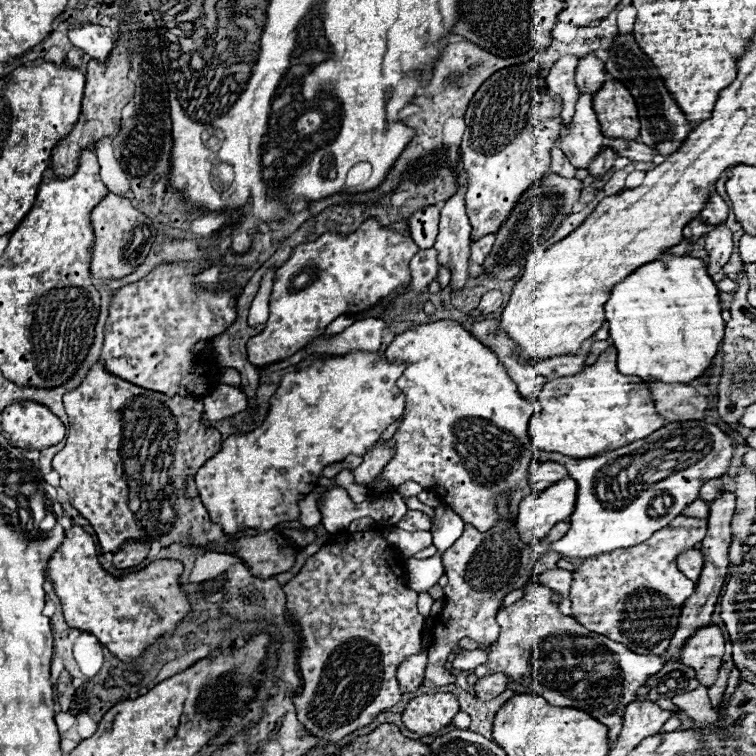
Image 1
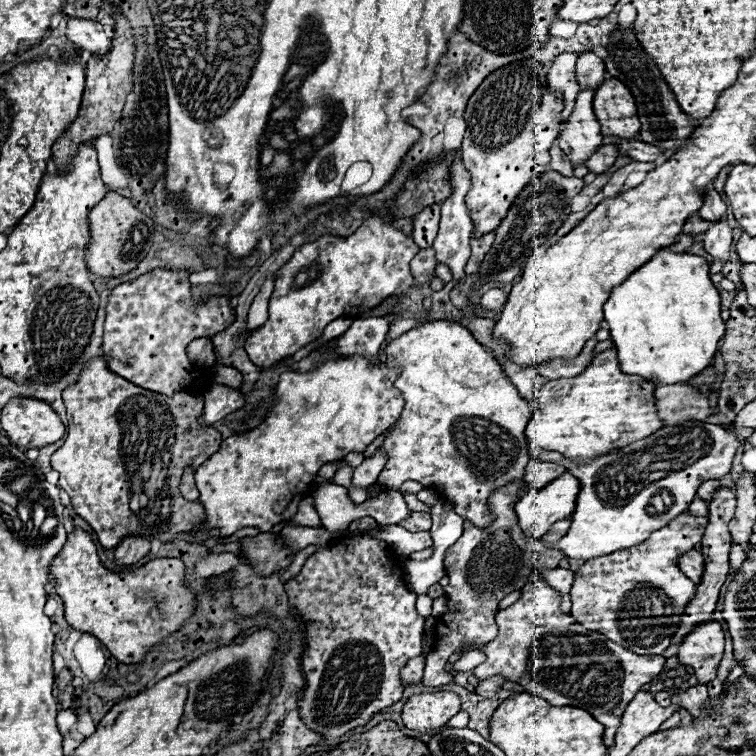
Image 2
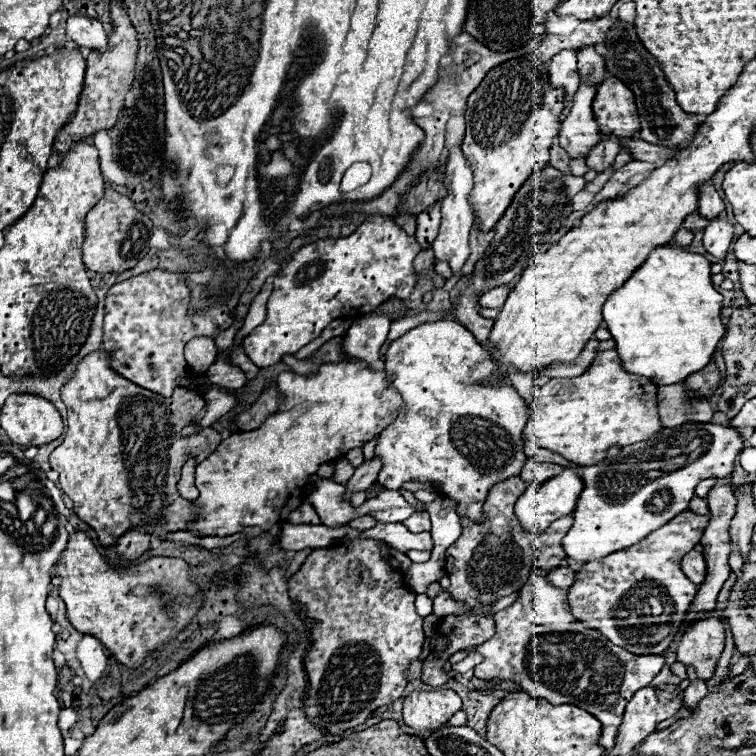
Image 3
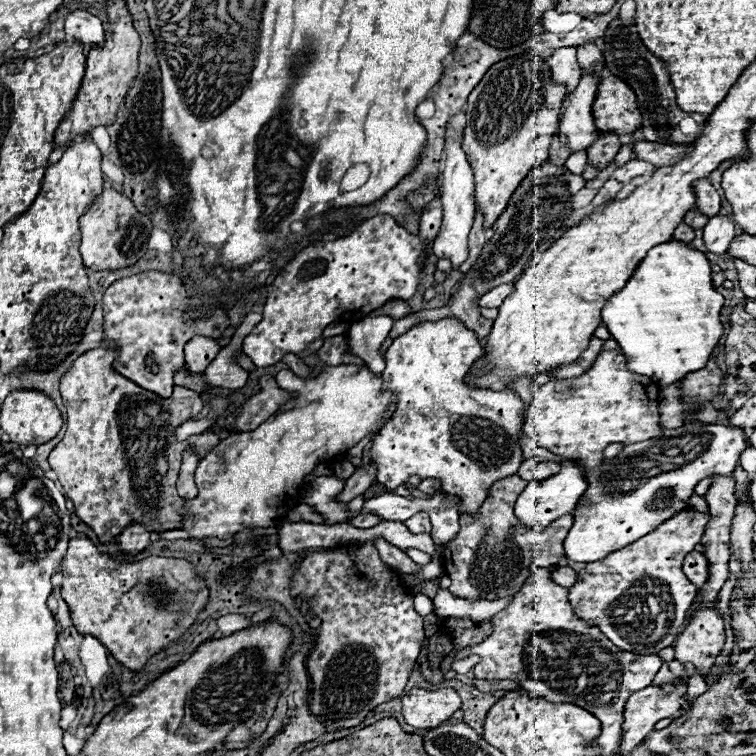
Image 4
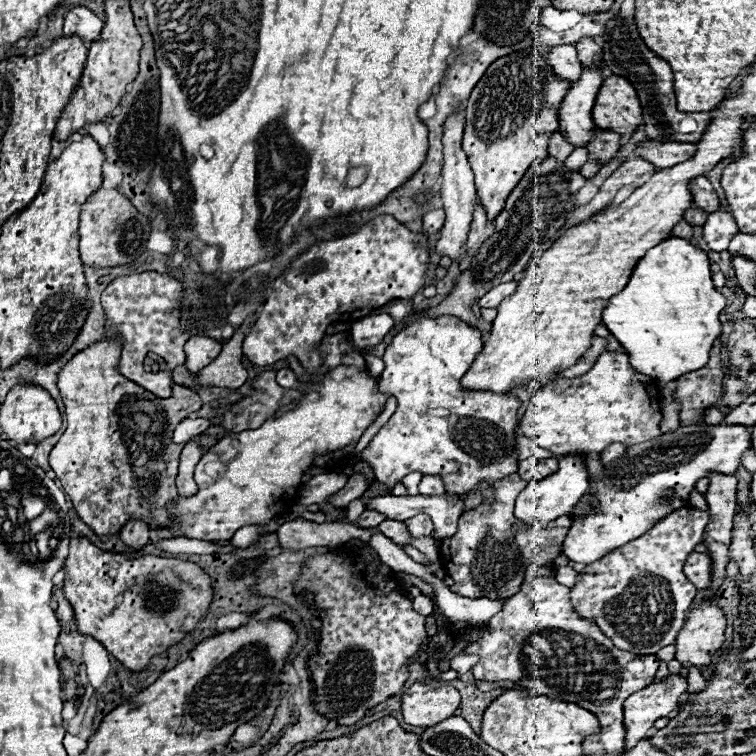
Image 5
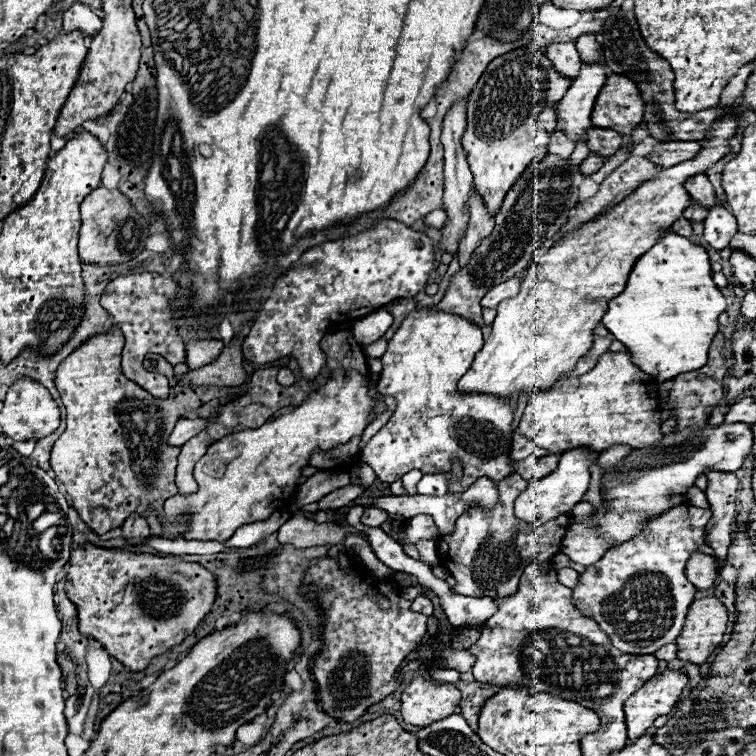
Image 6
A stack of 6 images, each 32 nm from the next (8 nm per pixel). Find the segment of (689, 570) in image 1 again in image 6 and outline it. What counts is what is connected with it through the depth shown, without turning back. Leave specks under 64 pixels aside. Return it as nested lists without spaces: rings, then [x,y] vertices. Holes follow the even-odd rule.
[[[696,552],[686,564],[686,576],[698,590],[712,590],[718,580],[718,560]]]

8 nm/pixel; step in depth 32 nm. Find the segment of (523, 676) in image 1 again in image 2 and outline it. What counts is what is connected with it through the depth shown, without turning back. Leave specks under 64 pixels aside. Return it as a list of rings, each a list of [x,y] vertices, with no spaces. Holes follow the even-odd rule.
[[[536,572],[524,586],[520,600],[496,612],[498,636],[480,648],[486,654],[486,662],[474,668],[474,676],[480,680],[504,676],[526,686],[526,692],[548,700],[552,706],[576,706],[590,712],[606,726],[604,746],[612,748],[624,708],[642,686],[662,672],[666,658],[636,656],[612,644],[600,632],[588,632],[572,614],[562,612],[560,604],[562,594],[544,582],[542,572]]]

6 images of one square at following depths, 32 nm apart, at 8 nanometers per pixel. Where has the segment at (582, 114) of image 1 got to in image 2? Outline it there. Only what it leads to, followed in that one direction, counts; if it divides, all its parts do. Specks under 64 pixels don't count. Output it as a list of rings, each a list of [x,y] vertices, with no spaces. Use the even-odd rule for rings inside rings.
[[[580,90],[576,96],[574,110],[564,122],[564,130],[558,136],[558,146],[576,164],[584,164],[588,156],[602,144],[600,124],[592,112],[594,90]]]

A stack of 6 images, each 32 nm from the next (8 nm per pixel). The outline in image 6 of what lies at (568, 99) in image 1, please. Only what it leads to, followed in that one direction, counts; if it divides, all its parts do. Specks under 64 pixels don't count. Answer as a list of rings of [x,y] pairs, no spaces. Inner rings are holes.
[[[554,42],[546,46],[546,56],[554,62],[556,70],[566,78],[576,78],[580,68],[580,56],[574,42]]]

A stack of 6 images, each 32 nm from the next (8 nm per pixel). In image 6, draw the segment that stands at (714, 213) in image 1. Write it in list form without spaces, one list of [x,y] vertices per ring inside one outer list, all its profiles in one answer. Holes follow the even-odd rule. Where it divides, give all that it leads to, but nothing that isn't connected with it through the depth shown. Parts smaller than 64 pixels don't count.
[[[696,174],[696,176],[690,176],[686,182],[684,182],[684,188],[688,190],[688,194],[692,196],[694,202],[700,202],[702,206],[710,208],[716,200],[714,196],[714,188],[712,184],[708,182],[706,174]]]

